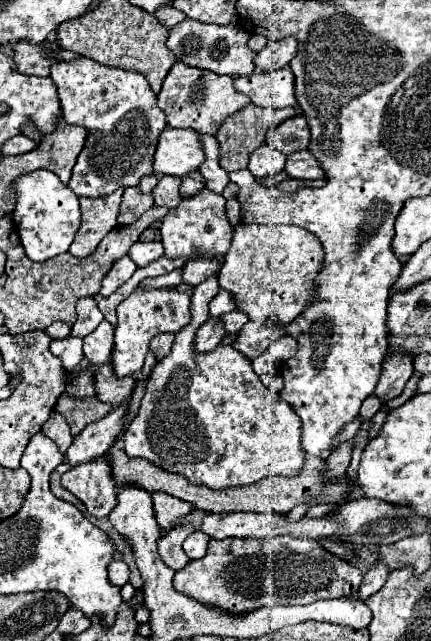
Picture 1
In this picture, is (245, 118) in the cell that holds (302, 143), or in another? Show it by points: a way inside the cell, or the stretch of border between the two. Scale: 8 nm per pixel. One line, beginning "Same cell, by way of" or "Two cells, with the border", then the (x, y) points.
Two cells, with the border (266, 142), (269, 130), (273, 129), (274, 125), (277, 125), (282, 121), (286, 121), (286, 119), (294, 117), (294, 115), (299, 115), (300, 113)

